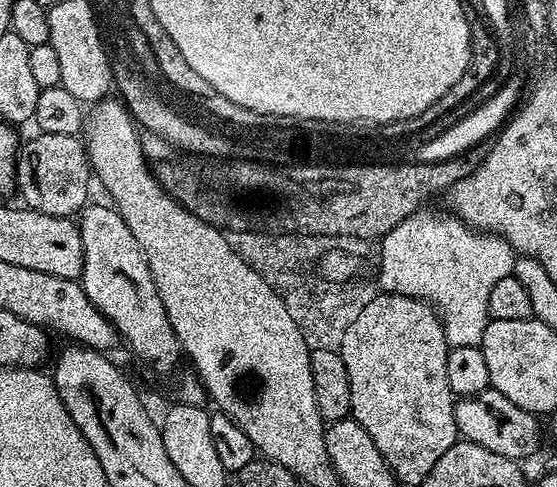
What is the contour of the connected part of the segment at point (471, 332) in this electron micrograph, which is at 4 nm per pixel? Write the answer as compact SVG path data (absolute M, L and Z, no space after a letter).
M420 209L408 216L380 240L379 289L384 294L413 297L431 304L442 321L443 332L450 348L480 346L490 322L490 291L503 277L514 272L516 254L499 235L476 231L453 215L441 215L427 210Z

